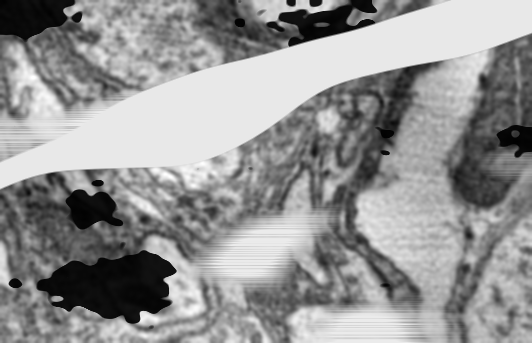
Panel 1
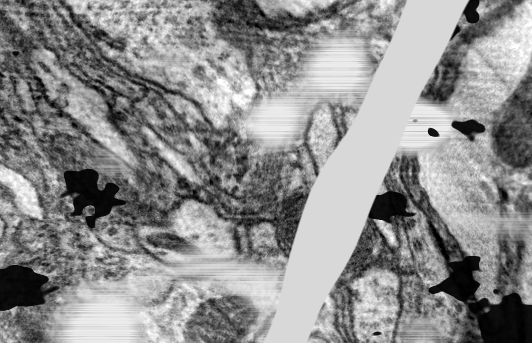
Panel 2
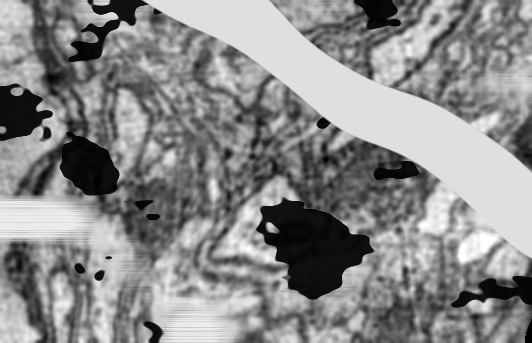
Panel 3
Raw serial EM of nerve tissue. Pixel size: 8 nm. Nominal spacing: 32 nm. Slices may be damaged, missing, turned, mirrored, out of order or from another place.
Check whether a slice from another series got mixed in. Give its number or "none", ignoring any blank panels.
none

